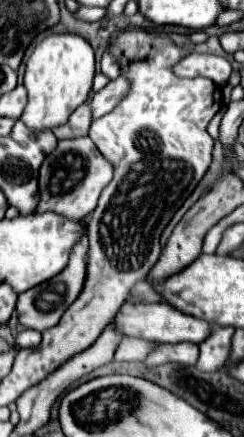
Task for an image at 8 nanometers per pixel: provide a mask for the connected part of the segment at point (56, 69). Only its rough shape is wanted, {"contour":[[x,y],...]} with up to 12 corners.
{"contour":[[51,33],[27,61],[21,121],[55,129],[87,101],[91,45]]}

